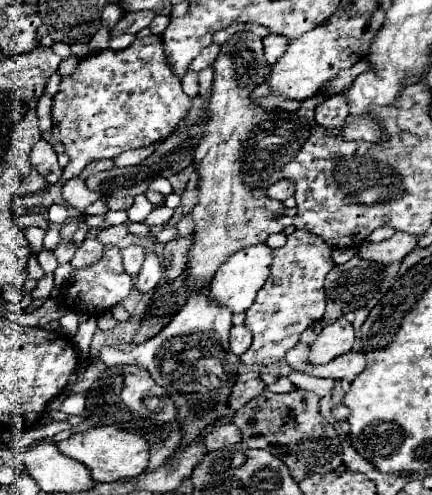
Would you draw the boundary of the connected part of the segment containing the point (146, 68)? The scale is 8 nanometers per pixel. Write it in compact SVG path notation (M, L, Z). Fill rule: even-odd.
M158 35L136 39L124 51L108 49L82 59L78 63L78 69L70 77L62 79L60 91L56 93L52 105L52 135L62 141L66 153L70 155L70 163L64 167L64 175L60 177L60 185L78 177L90 161L116 159L124 151L140 149L166 137L172 129L176 129L180 119L188 113L190 105L192 99L182 91L180 79L168 65L168 59L164 55L164 43Z

